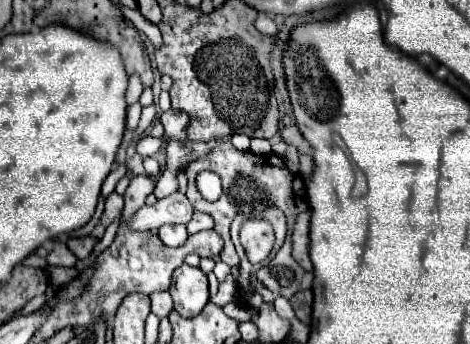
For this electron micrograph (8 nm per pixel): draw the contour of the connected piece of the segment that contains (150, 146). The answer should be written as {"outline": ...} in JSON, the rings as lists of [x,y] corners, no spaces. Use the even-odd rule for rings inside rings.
{"outline":[[[146,136],[146,138],[142,138],[138,142],[136,150],[138,150],[138,154],[156,154],[162,146],[164,146],[164,138],[150,138],[150,136]]]}

